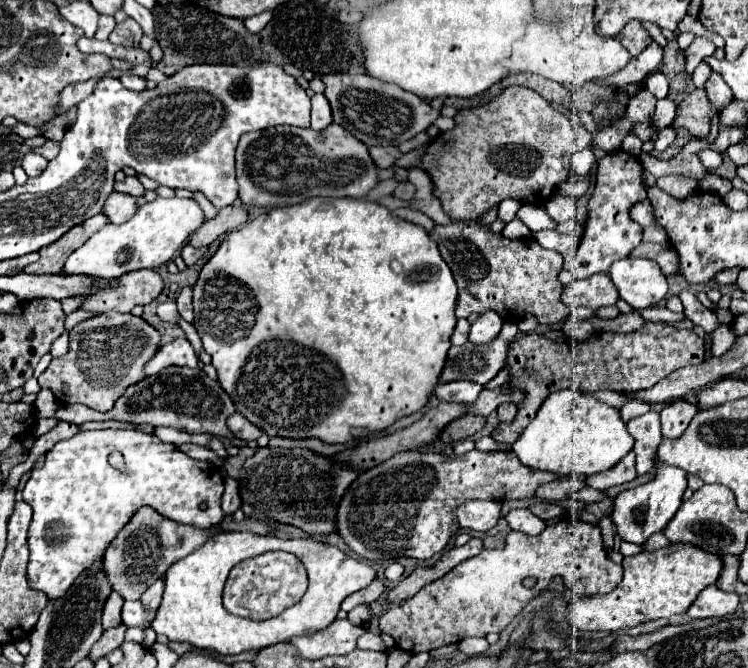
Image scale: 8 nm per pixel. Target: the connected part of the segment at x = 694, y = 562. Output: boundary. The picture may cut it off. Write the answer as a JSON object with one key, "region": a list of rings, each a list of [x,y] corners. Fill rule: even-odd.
{"region":[[[670,544],[660,550],[642,550],[622,562],[624,578],[608,594],[584,596],[568,604],[566,620],[580,632],[618,632],[638,624],[684,614],[696,596],[720,574],[720,558],[690,544]]]}

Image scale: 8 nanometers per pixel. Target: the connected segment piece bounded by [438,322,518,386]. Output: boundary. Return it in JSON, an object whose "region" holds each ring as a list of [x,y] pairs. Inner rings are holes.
{"region":[[[506,322],[500,336],[488,346],[472,346],[470,342],[462,346],[452,346],[448,350],[448,358],[438,384],[472,380],[484,386],[502,370],[502,362],[506,362],[506,346],[516,336],[518,326],[514,322]]]}

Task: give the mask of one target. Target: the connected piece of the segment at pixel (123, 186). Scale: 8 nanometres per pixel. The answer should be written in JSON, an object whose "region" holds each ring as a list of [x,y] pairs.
{"region":[[[124,178],[122,182],[114,184],[114,190],[126,192],[126,194],[132,194],[132,196],[142,196],[144,194],[144,186],[138,182],[138,178]]]}

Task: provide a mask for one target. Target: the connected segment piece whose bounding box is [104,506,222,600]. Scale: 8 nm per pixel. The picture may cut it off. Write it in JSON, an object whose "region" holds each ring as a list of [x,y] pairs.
{"region":[[[144,506],[130,518],[130,522],[118,532],[118,536],[106,548],[104,566],[110,578],[110,584],[122,598],[140,600],[144,590],[152,586],[158,576],[162,578],[176,560],[188,556],[190,552],[194,552],[206,540],[218,536],[220,532],[222,532],[220,526],[196,528],[190,524],[180,524],[164,518],[154,508]]]}

